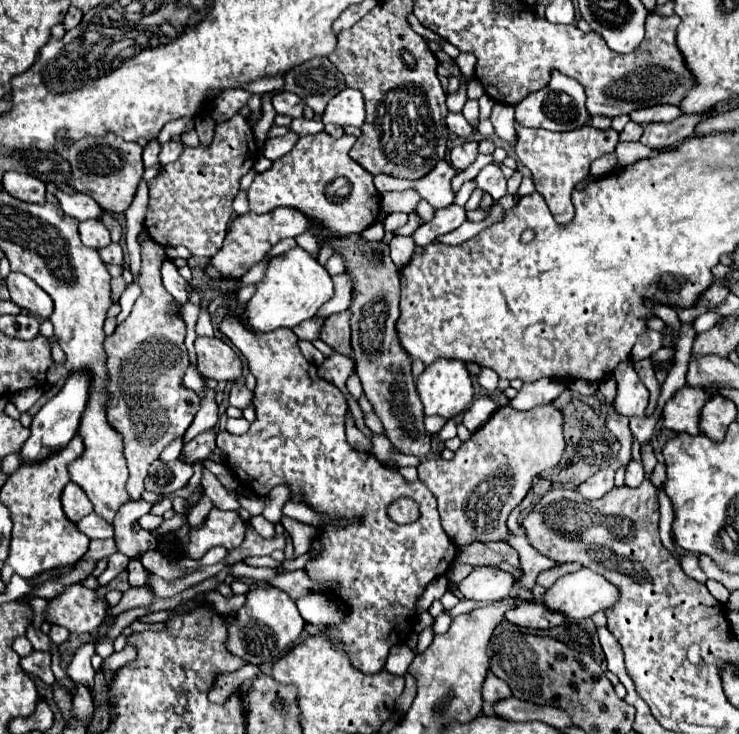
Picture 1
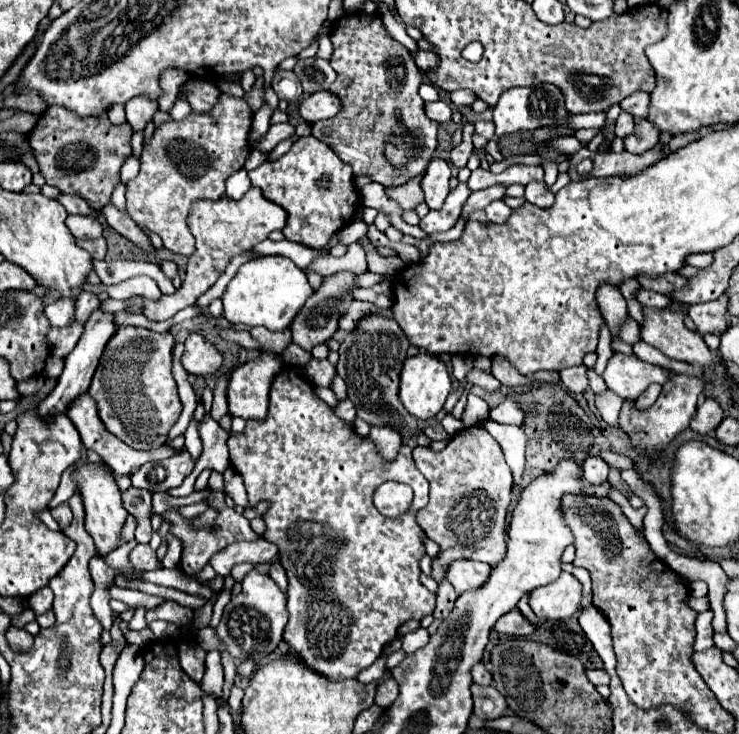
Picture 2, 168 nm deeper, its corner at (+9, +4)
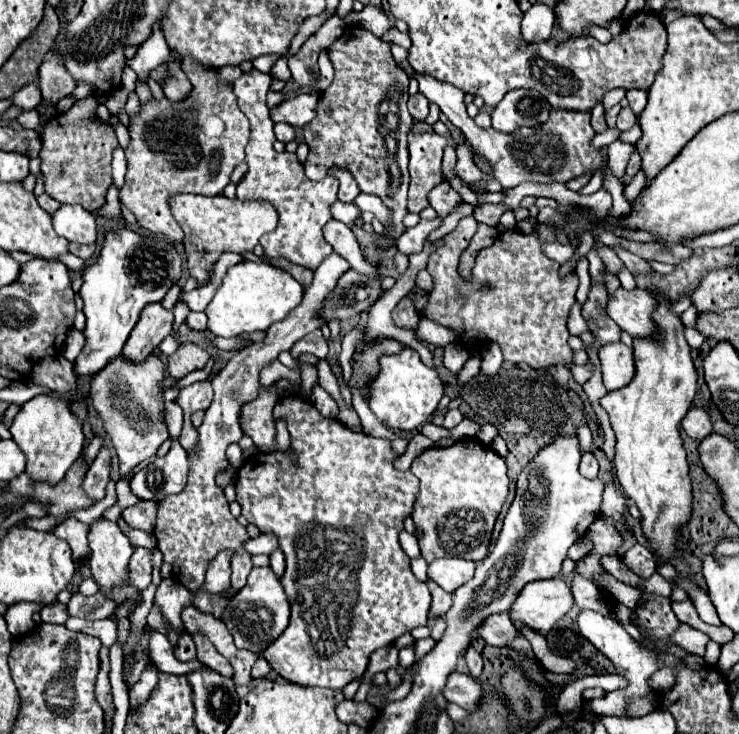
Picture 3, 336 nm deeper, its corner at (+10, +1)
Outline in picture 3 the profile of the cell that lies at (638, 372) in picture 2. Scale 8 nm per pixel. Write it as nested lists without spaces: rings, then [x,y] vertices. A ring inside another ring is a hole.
[[[623,342],[605,344],[599,350],[599,360],[601,360],[603,384],[607,390],[617,390],[629,384],[629,380],[633,378],[633,370],[635,370],[633,352]]]

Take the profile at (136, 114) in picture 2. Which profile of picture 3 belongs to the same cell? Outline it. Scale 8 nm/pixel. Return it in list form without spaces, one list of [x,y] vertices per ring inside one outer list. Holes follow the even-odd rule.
[[[155,22],[149,40],[147,40],[143,46],[139,46],[137,56],[135,56],[133,60],[129,60],[129,66],[137,72],[139,80],[145,82],[147,74],[149,74],[153,68],[161,66],[161,64],[167,60],[167,56],[169,56],[169,46],[167,46],[167,42],[165,42],[165,36],[163,36],[161,26]]]

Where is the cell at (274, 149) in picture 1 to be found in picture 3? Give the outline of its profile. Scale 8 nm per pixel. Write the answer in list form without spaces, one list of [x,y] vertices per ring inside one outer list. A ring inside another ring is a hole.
[[[277,124],[277,126],[275,126],[275,136],[277,136],[279,142],[287,144],[287,142],[295,140],[295,128],[289,126],[289,124]]]

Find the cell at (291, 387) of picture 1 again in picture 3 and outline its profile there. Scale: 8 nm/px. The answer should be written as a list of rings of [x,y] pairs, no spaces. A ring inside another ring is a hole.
[[[297,396],[281,398],[277,402],[277,408],[273,410],[273,414],[275,414],[275,418],[285,418],[289,434],[291,434],[291,448],[299,456],[299,466],[295,466],[285,454],[279,452],[279,464],[277,466],[257,466],[257,464],[255,466],[245,466],[249,470],[237,472],[237,484],[235,484],[237,486],[237,502],[241,504],[243,516],[247,518],[247,522],[259,526],[261,532],[273,532],[279,538],[279,548],[283,550],[285,560],[287,560],[287,568],[285,568],[285,574],[283,574],[281,582],[283,582],[285,592],[287,592],[289,602],[291,602],[291,622],[285,628],[285,632],[273,644],[269,644],[269,648],[263,650],[263,658],[287,682],[301,684],[301,686],[321,686],[321,688],[341,690],[351,680],[359,680],[365,674],[371,652],[375,652],[377,648],[383,648],[383,646],[391,646],[401,634],[411,632],[417,626],[425,626],[427,620],[429,620],[427,618],[427,612],[429,612],[429,606],[431,606],[429,588],[427,588],[425,582],[419,582],[413,576],[409,556],[403,552],[403,548],[399,544],[399,532],[403,530],[403,518],[411,516],[413,500],[417,498],[419,480],[411,474],[411,470],[397,472],[393,468],[393,460],[397,456],[391,452],[391,446],[389,446],[387,440],[351,432],[339,420],[325,418],[309,400],[303,400],[303,398],[297,398]]]

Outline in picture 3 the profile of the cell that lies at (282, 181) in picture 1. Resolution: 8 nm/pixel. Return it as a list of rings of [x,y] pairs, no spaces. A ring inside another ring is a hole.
[[[253,68],[253,72],[241,74],[233,82],[233,92],[239,98],[241,112],[251,122],[251,138],[245,148],[245,162],[249,166],[247,174],[237,186],[237,198],[239,200],[265,200],[275,206],[279,214],[279,224],[272,232],[261,236],[259,244],[263,246],[261,260],[273,260],[273,258],[285,258],[293,264],[299,264],[303,268],[315,270],[325,256],[333,250],[331,244],[323,238],[323,226],[331,218],[331,204],[337,200],[337,180],[333,176],[327,176],[321,182],[305,180],[303,164],[297,162],[297,158],[289,158],[287,152],[275,152],[273,141],[276,140],[274,122],[269,116],[267,106],[267,92],[271,86],[271,74],[263,74]]]

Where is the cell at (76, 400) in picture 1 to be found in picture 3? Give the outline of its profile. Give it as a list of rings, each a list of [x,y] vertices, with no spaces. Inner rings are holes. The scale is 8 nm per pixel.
[[[119,228],[115,232],[105,234],[101,254],[91,266],[87,266],[83,270],[83,286],[79,290],[79,296],[83,298],[83,314],[87,318],[87,328],[85,328],[87,344],[81,350],[79,358],[75,360],[75,374],[77,376],[95,374],[101,368],[105,368],[115,356],[121,354],[121,348],[127,342],[133,326],[137,324],[141,310],[147,304],[161,302],[165,298],[165,294],[169,292],[169,288],[179,282],[179,278],[183,274],[181,264],[183,264],[181,254],[175,250],[175,246],[171,242],[167,242],[163,238],[141,236],[129,228]]]

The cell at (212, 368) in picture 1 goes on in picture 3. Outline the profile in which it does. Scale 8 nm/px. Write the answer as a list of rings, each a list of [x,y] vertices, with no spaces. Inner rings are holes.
[[[181,342],[177,352],[167,356],[167,370],[173,378],[183,378],[193,370],[205,368],[209,358],[211,358],[211,352],[207,352],[205,348],[193,342]]]

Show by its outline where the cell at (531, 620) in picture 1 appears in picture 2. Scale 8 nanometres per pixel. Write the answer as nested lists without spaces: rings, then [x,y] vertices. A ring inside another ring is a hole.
[[[512,609],[510,613],[502,615],[498,621],[496,621],[496,631],[500,633],[506,633],[506,635],[532,635],[536,631],[536,625],[530,623],[522,613],[520,609]]]

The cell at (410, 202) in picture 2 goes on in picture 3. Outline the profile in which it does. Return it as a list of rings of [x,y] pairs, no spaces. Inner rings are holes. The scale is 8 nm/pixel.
[[[409,132],[409,168],[411,168],[411,188],[409,188],[409,212],[419,214],[429,206],[427,194],[443,182],[441,158],[443,150],[449,146],[449,138],[423,132]]]

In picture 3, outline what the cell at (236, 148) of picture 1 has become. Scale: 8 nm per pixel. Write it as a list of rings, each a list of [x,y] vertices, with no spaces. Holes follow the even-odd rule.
[[[191,56],[183,58],[183,72],[187,74],[193,92],[179,100],[179,102],[171,102],[167,98],[163,100],[151,100],[147,104],[141,102],[141,110],[139,114],[131,116],[131,124],[129,124],[129,146],[125,148],[125,158],[127,158],[127,174],[125,174],[125,184],[119,192],[121,202],[135,214],[137,222],[149,230],[153,236],[161,236],[169,242],[181,242],[183,240],[183,230],[179,228],[179,224],[175,222],[171,210],[169,210],[169,196],[173,194],[203,194],[203,196],[217,196],[223,192],[223,188],[229,184],[229,176],[233,172],[233,168],[245,160],[245,146],[249,142],[249,120],[245,118],[245,114],[239,110],[237,106],[237,96],[233,94],[233,88],[219,80],[217,70],[195,62]],[[207,116],[219,116],[225,124],[225,132],[219,138],[207,138],[203,134],[203,122]],[[215,150],[221,150],[221,168],[219,174],[215,178],[209,178],[209,158]]]

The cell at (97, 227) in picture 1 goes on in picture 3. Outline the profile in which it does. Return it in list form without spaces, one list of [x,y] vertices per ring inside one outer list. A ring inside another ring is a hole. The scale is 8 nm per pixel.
[[[61,204],[59,210],[53,212],[53,228],[69,242],[93,244],[97,238],[95,214],[77,204]]]

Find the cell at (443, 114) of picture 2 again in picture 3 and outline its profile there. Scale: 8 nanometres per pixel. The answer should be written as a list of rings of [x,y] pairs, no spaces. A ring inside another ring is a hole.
[[[417,92],[415,96],[409,96],[409,112],[415,120],[425,120],[429,114],[429,100],[425,100],[421,92]]]

